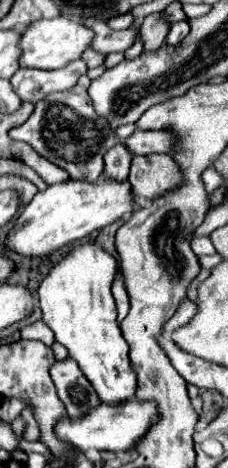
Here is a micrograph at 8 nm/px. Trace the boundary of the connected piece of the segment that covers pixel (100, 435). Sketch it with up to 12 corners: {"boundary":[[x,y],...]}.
{"boundary":[[154,401],[102,403],[60,419],[82,451],[134,449],[158,419]]}

